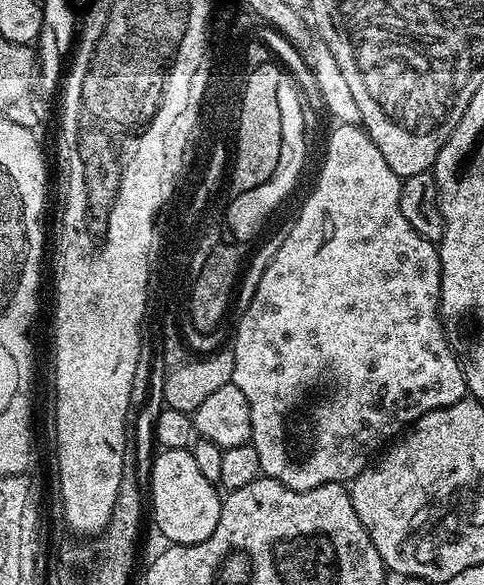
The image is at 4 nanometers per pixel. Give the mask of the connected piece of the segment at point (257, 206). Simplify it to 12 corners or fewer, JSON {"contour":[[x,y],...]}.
{"contour":[[295,78],[277,82],[280,153],[268,182],[237,192],[230,222],[248,244],[295,188],[308,158]]}

